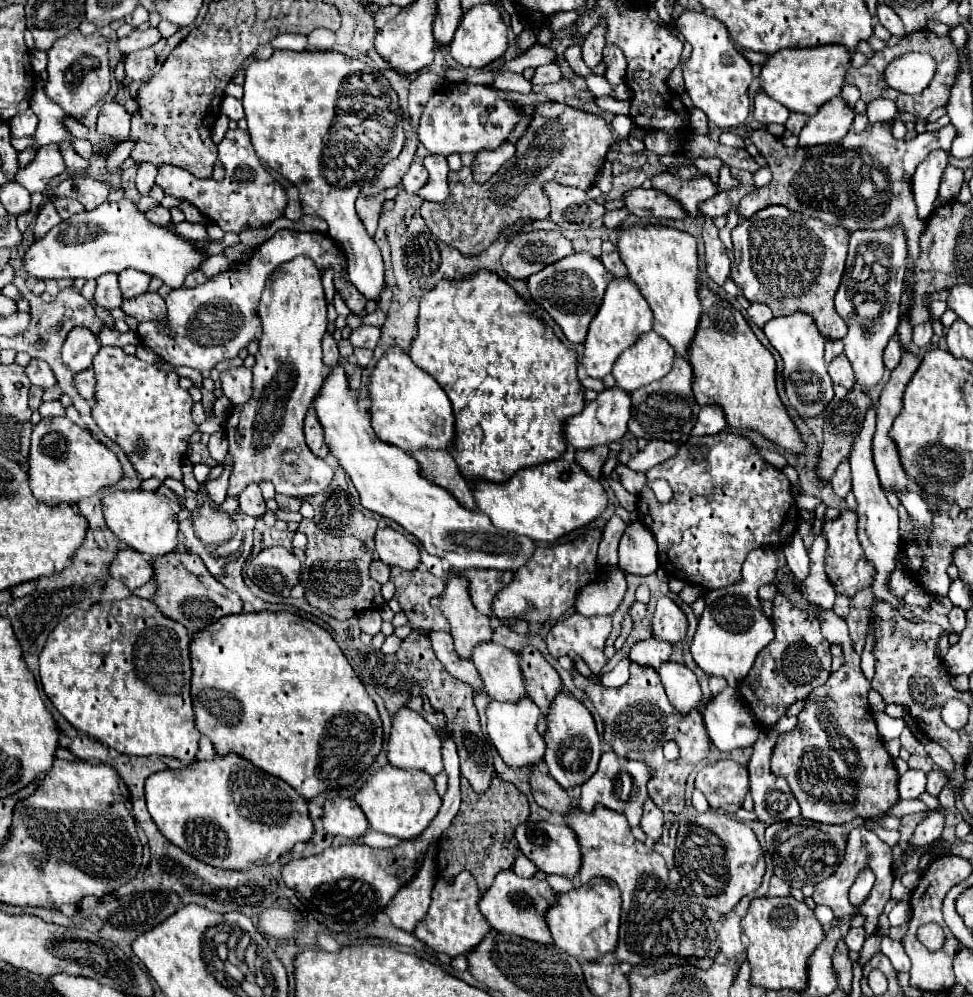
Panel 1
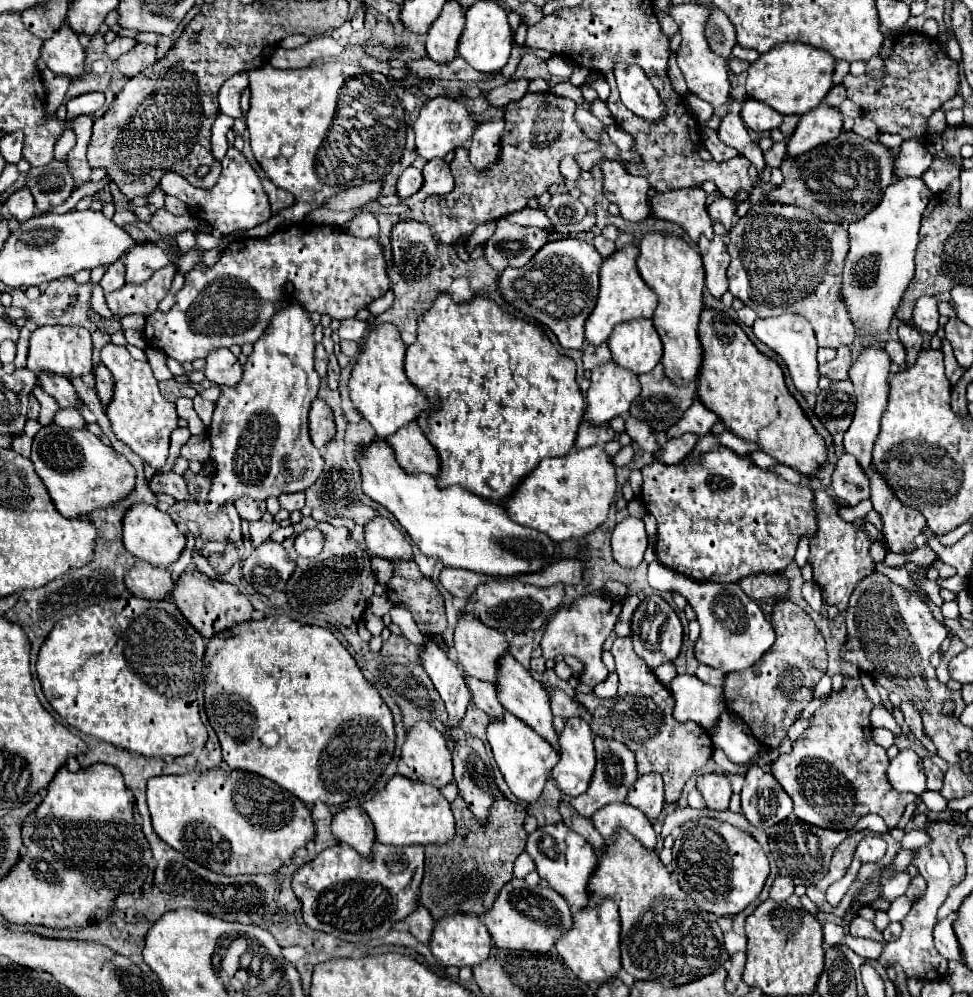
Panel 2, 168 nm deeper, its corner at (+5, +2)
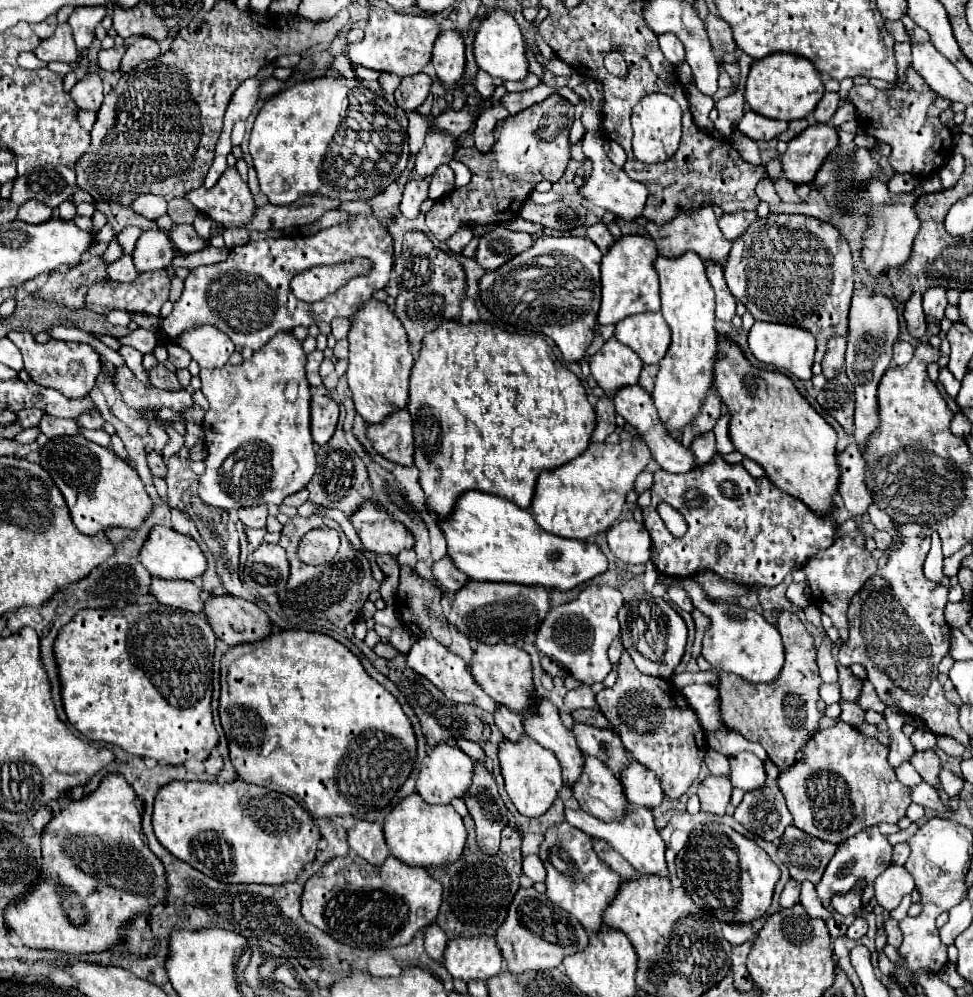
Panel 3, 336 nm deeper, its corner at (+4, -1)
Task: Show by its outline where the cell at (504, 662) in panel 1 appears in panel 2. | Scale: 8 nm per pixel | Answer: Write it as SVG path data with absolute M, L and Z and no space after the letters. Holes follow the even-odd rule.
M507 654L501 662L499 662L499 680L497 680L497 696L499 702L519 720L523 720L527 726L531 726L539 736L543 736L555 750L559 750L557 746L557 732L553 728L553 712L549 706L549 692L541 686L541 682L537 682L511 654Z

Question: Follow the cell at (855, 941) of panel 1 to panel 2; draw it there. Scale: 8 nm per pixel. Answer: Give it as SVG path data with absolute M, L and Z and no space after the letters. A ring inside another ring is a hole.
M857 916L857 918L853 918L853 920L851 920L851 924L849 924L849 932L851 932L851 936L861 936L861 938L883 940L883 934L875 930L873 922L869 922L869 920L861 918L861 916Z

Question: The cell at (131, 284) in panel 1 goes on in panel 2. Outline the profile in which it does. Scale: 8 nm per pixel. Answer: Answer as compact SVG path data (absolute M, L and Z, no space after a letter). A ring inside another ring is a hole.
M141 242L137 244L137 248L131 248L125 254L125 266L127 266L127 282L135 282L141 284L145 280L149 280L149 276L171 264L173 256L167 254L161 246L157 246L155 242Z

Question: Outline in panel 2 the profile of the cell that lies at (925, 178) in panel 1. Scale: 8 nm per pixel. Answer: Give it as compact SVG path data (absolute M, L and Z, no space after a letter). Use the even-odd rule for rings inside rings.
M901 178L899 182L889 184L889 188L885 188L885 192L883 192L877 208L873 208L873 212L869 212L865 218L861 218L849 226L851 250L845 260L841 292L845 294L843 298L849 306L851 320L859 328L859 334L863 334L863 336L877 336L877 334L887 332L891 316L895 314L899 300L913 278L913 272L915 272L913 258L915 258L915 248L919 244L919 222L921 222L923 210L927 206L931 194L933 192L923 184L921 178Z

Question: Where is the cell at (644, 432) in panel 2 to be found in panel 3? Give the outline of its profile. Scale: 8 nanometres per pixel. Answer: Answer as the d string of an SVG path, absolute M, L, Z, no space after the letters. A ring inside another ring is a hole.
M624 387L622 391L618 391L618 395L614 397L614 407L616 413L622 415L626 419L626 423L630 427L634 427L636 435L642 439L642 443L646 443L646 447L650 449L652 459L668 473L684 473L690 471L692 467L696 467L694 463L694 455L690 455L690 449L684 449L682 443L678 443L670 433L666 433L666 425L662 425L656 407L652 403L652 397L642 391L642 387Z

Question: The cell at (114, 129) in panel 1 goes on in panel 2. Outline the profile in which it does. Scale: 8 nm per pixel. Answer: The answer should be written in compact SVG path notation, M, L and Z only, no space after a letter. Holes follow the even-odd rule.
M87 92L87 94L75 96L67 103L67 120L72 120L82 114L92 114L103 104L105 104L103 92Z

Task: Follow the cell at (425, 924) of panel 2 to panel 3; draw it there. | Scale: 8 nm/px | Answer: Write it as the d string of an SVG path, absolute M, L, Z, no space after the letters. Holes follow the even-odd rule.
M428 925L426 931L424 931L424 947L426 947L426 953L434 959L434 961L442 961L442 951L446 947L446 933L436 925Z

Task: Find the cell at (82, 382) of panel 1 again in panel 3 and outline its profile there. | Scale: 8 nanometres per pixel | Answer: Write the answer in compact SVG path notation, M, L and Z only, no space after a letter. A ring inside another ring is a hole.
M116 367L114 385L122 395L122 401L138 411L150 411L150 407L170 407L178 413L192 407L190 393L182 391L162 391L156 387L142 387L128 367Z

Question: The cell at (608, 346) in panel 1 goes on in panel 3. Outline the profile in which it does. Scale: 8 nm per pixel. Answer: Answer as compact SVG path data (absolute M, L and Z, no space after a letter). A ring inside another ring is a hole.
M624 235L616 241L610 251L602 257L602 303L598 311L600 325L614 325L624 317L646 313L646 311L660 311L660 285L658 275L652 267L656 259L656 245L652 239L642 235Z

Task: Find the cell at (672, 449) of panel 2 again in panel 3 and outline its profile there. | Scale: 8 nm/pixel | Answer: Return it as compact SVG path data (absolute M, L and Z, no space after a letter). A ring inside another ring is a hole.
M708 431L708 433L702 433L698 437L694 437L692 445L690 445L690 451L696 459L698 465L702 463L708 463L712 459L712 455L716 453L716 443L714 443L714 433Z

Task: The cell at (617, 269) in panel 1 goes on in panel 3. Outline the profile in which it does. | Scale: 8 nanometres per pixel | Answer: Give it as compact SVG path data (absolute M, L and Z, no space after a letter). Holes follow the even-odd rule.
M598 223L598 225L588 227L588 233L586 235L588 235L588 239L592 239L596 243L596 247L602 253L606 253L612 247L612 243L614 243L614 237L610 235L610 231L608 231L608 227L604 223Z

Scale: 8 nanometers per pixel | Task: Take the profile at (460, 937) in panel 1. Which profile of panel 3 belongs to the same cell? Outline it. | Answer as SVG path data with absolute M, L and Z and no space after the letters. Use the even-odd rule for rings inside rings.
M486 935L454 937L446 945L442 963L452 977L484 981L502 971L502 953L496 941Z

